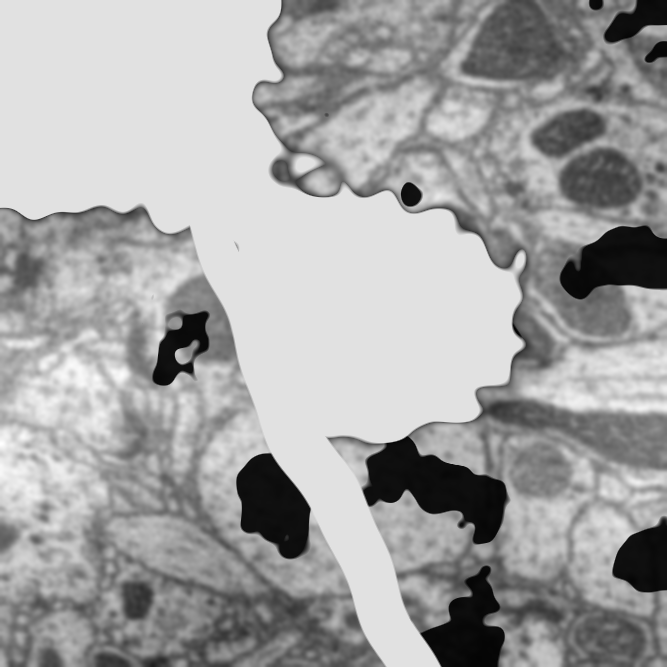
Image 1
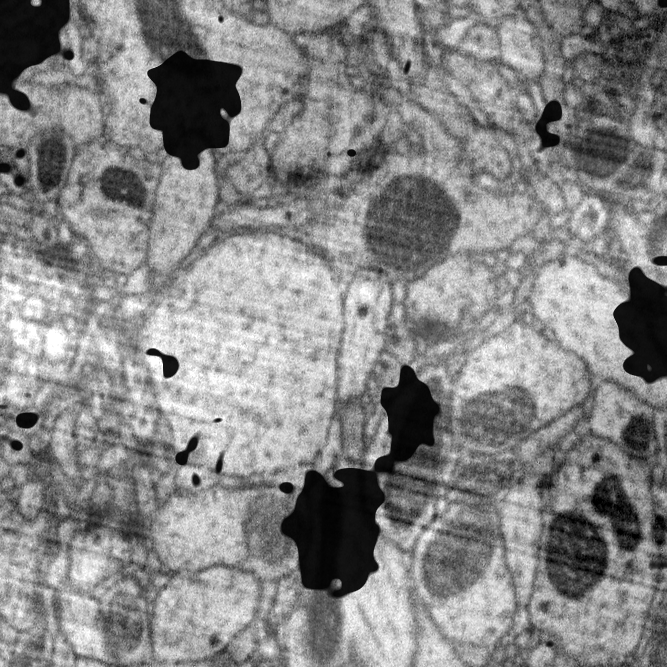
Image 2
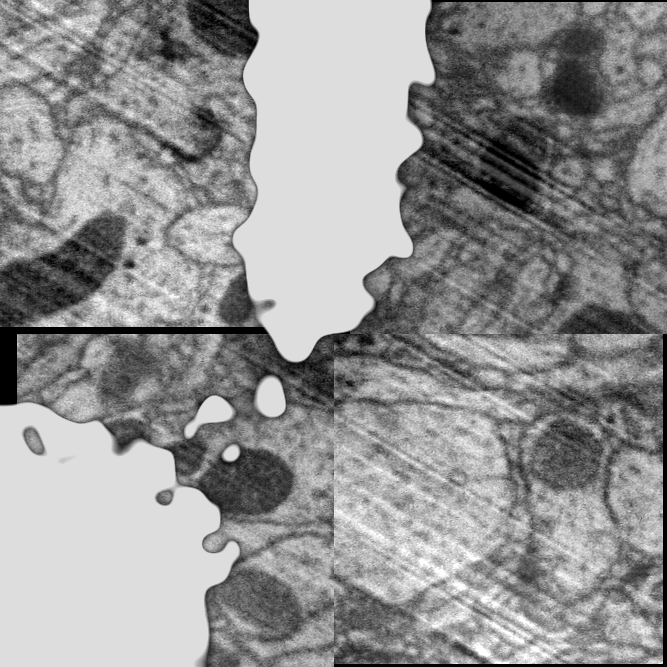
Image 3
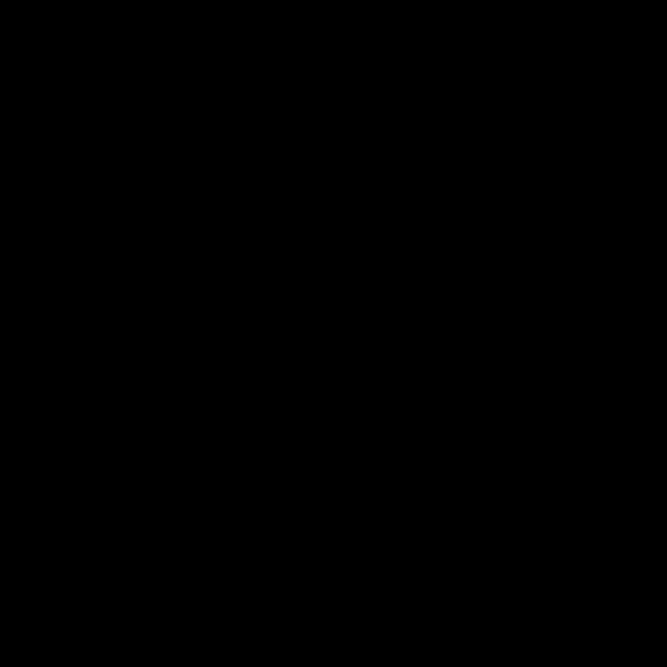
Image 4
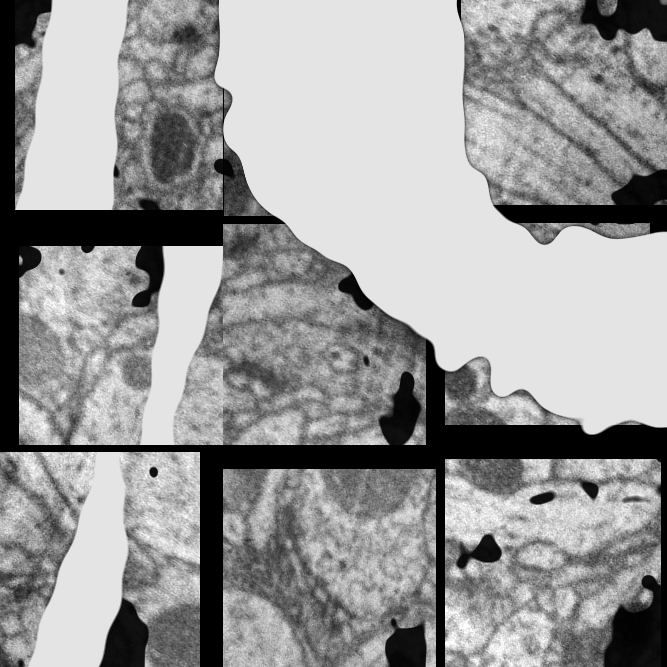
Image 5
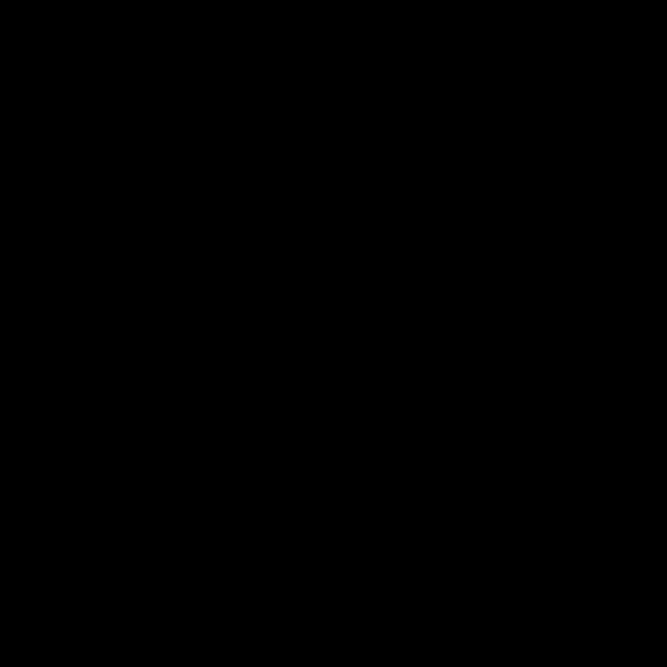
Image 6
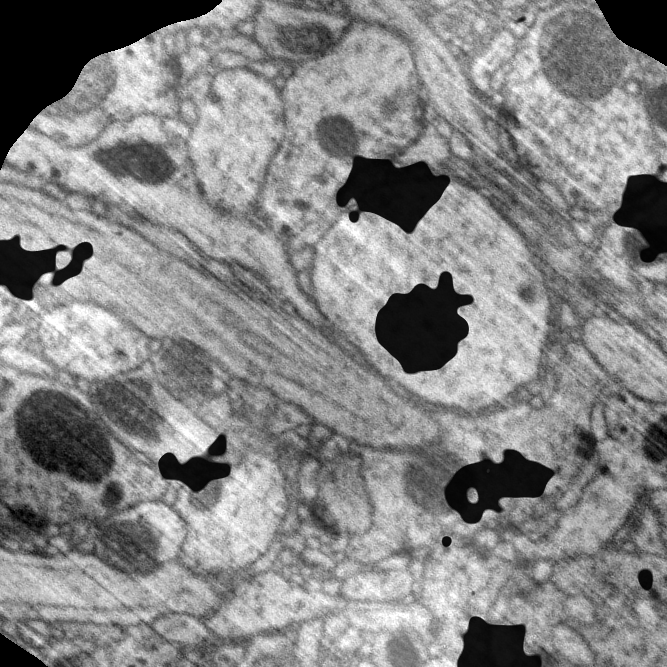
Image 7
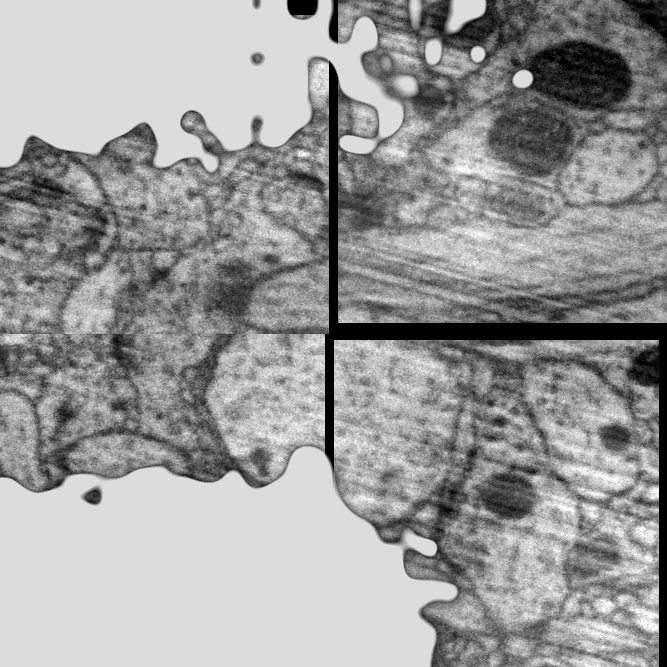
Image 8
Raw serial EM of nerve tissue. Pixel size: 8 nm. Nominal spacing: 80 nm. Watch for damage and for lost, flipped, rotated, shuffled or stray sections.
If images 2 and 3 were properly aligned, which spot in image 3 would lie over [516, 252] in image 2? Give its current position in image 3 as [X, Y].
[621, 244]

